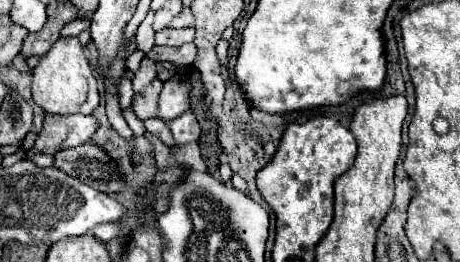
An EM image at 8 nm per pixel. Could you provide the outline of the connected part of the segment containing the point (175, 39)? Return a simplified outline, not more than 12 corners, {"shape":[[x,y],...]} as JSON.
{"shape":[[164,29],[156,45],[180,47],[194,41],[194,29]]}

